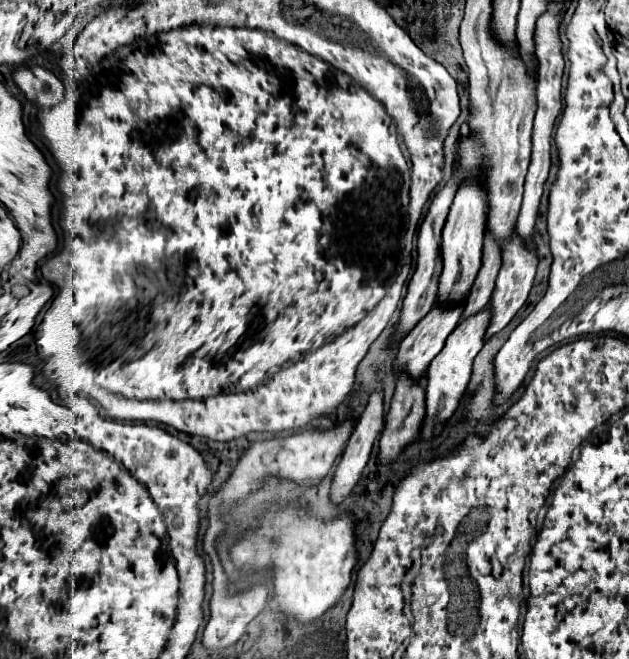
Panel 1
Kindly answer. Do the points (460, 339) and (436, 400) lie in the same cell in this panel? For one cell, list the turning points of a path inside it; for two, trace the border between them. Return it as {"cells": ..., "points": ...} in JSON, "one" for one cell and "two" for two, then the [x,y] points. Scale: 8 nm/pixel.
{"cells":"one","points":[[434,385]]}

